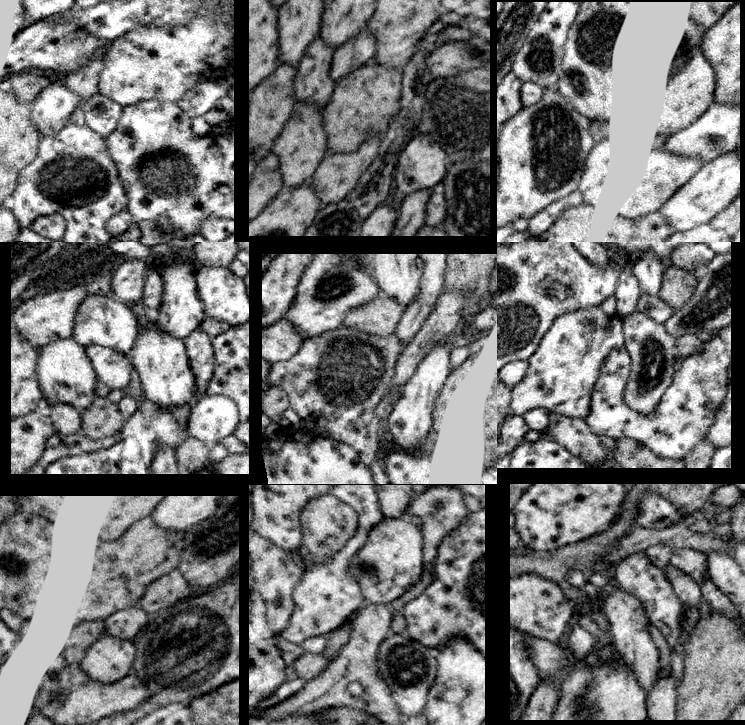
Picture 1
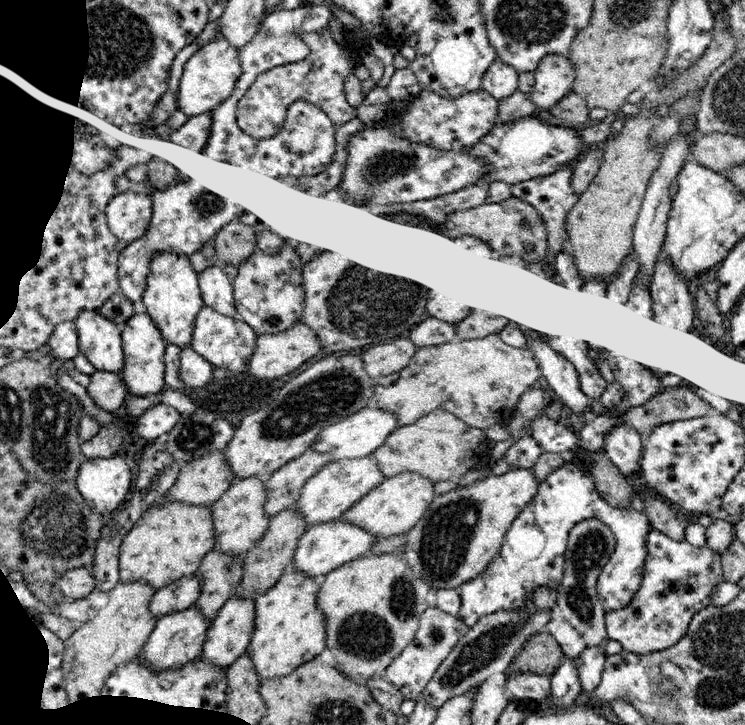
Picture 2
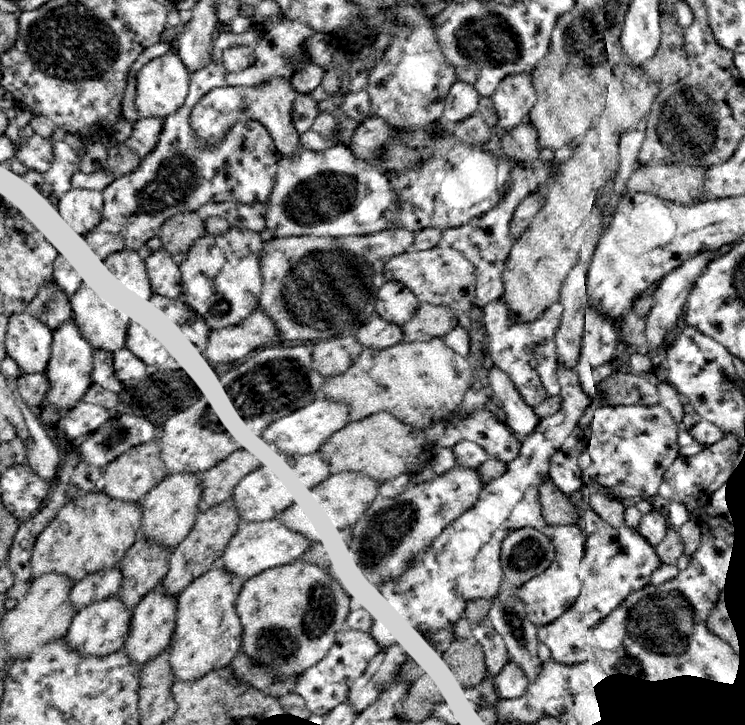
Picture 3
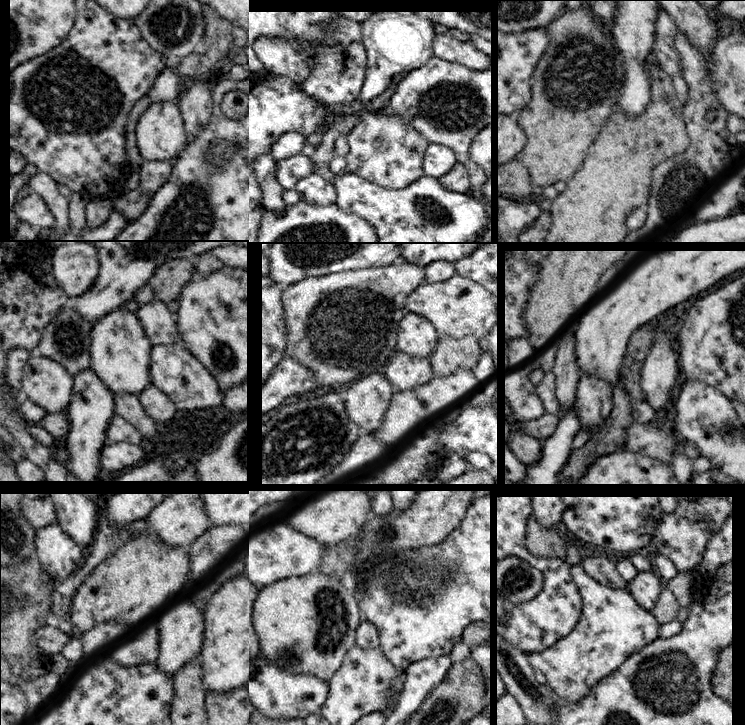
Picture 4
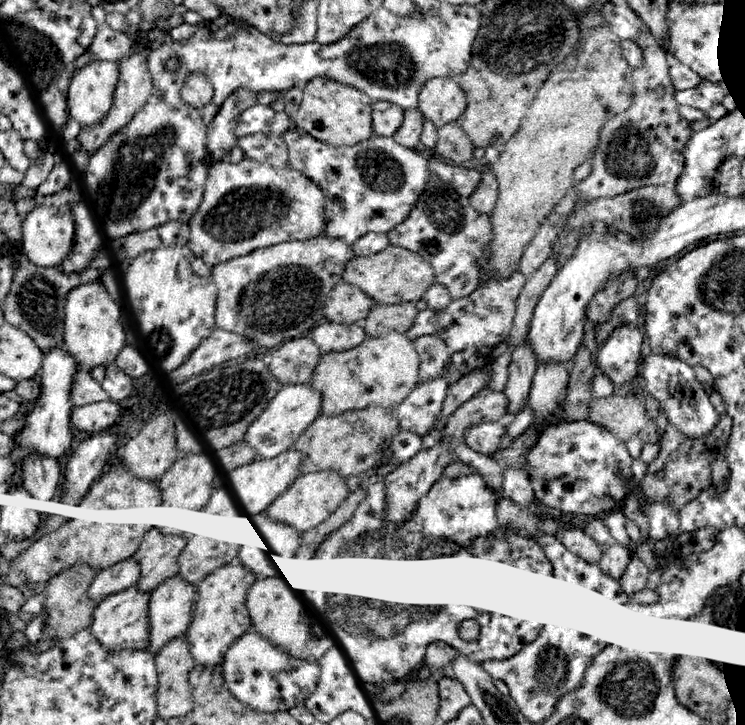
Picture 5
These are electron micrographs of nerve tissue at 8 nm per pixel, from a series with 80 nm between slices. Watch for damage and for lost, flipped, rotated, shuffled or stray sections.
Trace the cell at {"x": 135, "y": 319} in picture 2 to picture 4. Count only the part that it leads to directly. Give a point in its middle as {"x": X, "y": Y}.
{"x": 94, "y": 405}

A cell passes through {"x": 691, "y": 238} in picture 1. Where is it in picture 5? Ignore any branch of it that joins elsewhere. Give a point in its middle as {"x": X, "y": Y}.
{"x": 297, "y": 407}

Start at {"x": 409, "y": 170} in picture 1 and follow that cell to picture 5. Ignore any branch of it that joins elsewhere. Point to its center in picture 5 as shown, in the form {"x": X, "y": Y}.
{"x": 19, "y": 521}

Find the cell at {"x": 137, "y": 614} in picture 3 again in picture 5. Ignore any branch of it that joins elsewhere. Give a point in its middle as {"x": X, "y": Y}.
{"x": 172, "y": 605}

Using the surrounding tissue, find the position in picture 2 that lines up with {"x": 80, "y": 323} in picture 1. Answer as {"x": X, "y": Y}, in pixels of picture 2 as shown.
{"x": 243, "y": 342}

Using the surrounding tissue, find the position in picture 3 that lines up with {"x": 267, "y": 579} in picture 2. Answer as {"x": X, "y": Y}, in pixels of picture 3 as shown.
{"x": 183, "y": 585}

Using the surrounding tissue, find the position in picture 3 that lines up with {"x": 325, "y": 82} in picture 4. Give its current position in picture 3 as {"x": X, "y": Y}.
{"x": 348, "y": 19}

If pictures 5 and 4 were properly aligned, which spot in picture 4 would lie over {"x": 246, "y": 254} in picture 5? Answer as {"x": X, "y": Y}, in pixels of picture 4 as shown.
{"x": 318, "y": 278}

